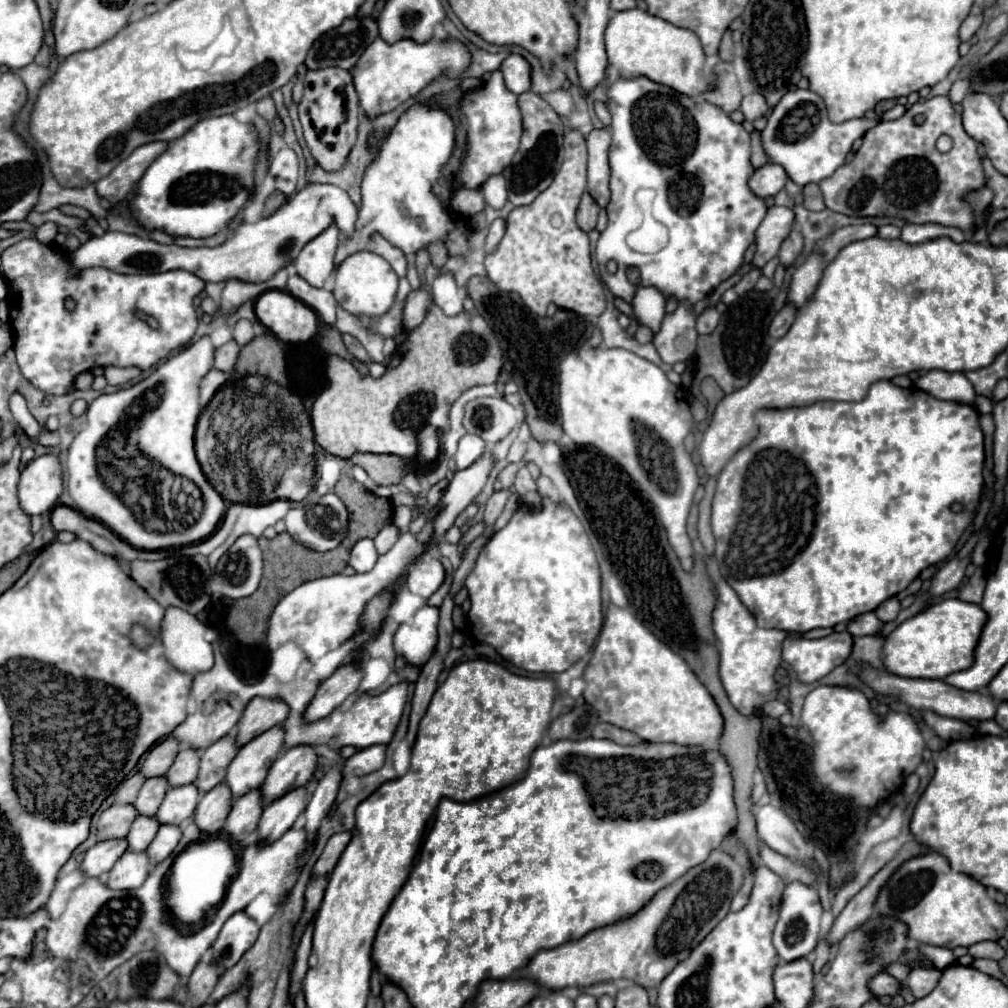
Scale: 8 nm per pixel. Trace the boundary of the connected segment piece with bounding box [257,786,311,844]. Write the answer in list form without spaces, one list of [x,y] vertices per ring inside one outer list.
[[[301,786],[291,792],[287,792],[283,798],[277,798],[271,802],[261,816],[257,834],[261,844],[269,844],[277,838],[281,838],[299,818],[299,814],[307,808],[307,802],[311,798],[311,788]]]

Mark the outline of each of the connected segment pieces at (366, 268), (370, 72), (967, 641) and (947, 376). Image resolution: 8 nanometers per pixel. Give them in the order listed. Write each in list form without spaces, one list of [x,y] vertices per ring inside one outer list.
[[[361,250],[355,252],[351,256],[347,256],[333,274],[333,296],[337,300],[339,306],[343,306],[349,314],[357,314],[357,316],[381,316],[385,314],[393,300],[395,300],[395,292],[397,292],[397,274],[393,272],[391,264],[381,258],[375,252],[369,250]]]
[[[381,38],[371,42],[367,50],[361,54],[355,70],[349,70],[355,82],[355,90],[359,94],[359,106],[365,116],[375,120],[381,114],[387,114],[417,96],[435,76],[441,72],[449,72],[451,76],[459,76],[469,64],[469,52],[459,42],[435,42],[429,40],[425,44],[417,44],[413,40],[399,40],[395,44],[385,44]]]
[[[947,598],[927,606],[909,620],[901,622],[883,644],[883,664],[887,672],[905,678],[935,678],[967,670],[973,662],[973,650],[985,624],[985,612],[979,604],[969,604],[959,598]]]
[[[931,370],[925,376],[917,378],[917,388],[929,392],[931,396],[939,400],[959,402],[959,404],[975,404],[975,390],[973,384],[965,378],[963,372],[943,372],[943,370]]]

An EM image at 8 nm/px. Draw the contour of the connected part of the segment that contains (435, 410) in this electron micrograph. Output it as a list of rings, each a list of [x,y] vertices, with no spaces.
[[[433,306],[423,324],[409,332],[407,340],[395,350],[387,372],[379,380],[361,378],[345,358],[325,358],[329,384],[317,394],[311,408],[315,442],[339,458],[351,458],[355,452],[395,454],[405,462],[401,484],[419,494],[419,472],[415,470],[417,434],[425,426],[435,426],[439,432],[449,430],[447,414],[459,394],[475,384],[495,384],[501,366],[499,342],[481,316],[469,316],[467,312],[445,316],[439,306]]]

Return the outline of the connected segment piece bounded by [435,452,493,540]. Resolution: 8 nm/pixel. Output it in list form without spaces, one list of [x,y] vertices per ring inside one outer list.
[[[485,452],[467,470],[455,472],[445,496],[441,498],[441,504],[443,504],[441,514],[435,518],[435,540],[441,540],[447,528],[455,522],[455,518],[477,498],[491,470],[493,470],[493,456],[491,452]]]

